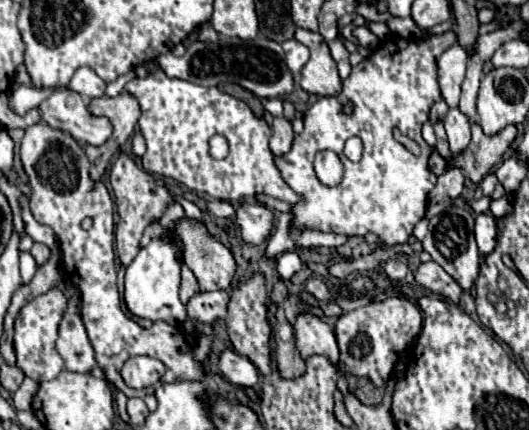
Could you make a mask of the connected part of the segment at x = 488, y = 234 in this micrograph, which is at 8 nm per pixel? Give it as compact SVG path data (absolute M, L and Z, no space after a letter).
M480 213L476 215L476 245L478 245L478 253L482 257L490 255L492 249L496 247L496 237L498 237L498 229L496 229L496 219L492 213Z

